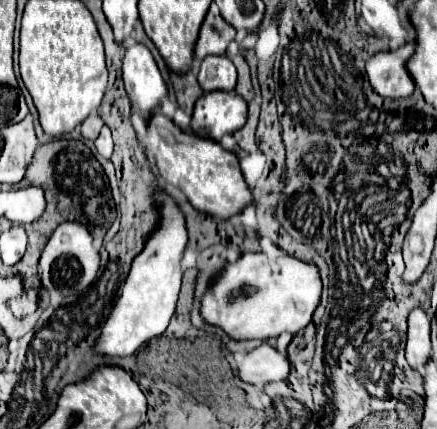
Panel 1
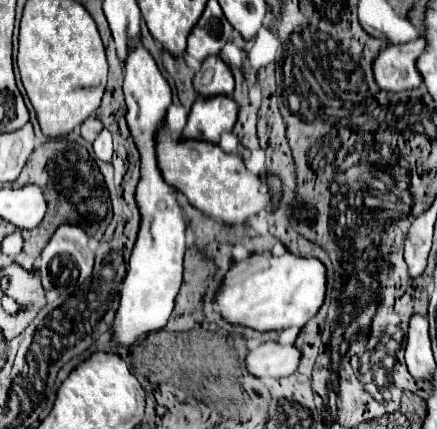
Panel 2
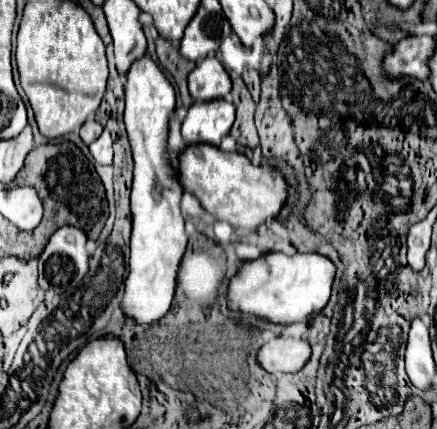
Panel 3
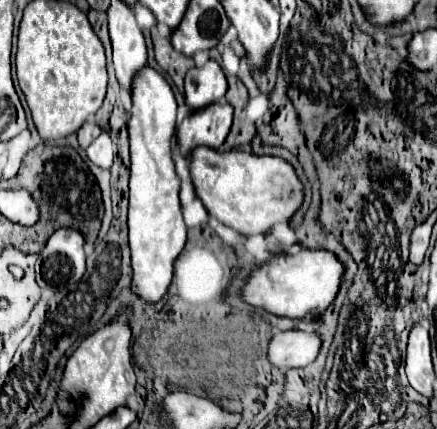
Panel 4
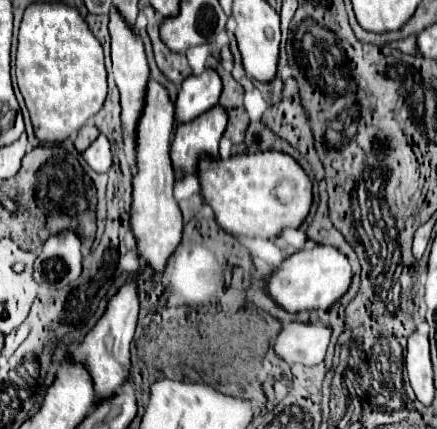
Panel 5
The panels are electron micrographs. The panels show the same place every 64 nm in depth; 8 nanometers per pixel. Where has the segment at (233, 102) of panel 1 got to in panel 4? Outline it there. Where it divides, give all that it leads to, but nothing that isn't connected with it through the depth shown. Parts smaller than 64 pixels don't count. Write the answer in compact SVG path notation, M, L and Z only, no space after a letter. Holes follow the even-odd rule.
M224 100L214 102L208 108L194 112L192 116L186 116L176 126L180 154L184 158L190 158L196 146L208 146L212 150L218 150L224 144L230 126L232 126L232 106Z

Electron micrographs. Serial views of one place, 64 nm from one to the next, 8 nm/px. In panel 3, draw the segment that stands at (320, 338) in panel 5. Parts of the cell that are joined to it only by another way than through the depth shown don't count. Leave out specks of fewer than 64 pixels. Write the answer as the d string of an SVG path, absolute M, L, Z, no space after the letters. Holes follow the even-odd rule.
M276 336L260 348L256 358L264 370L272 374L280 374L280 372L296 372L304 368L310 356L312 356L312 348L308 340Z

